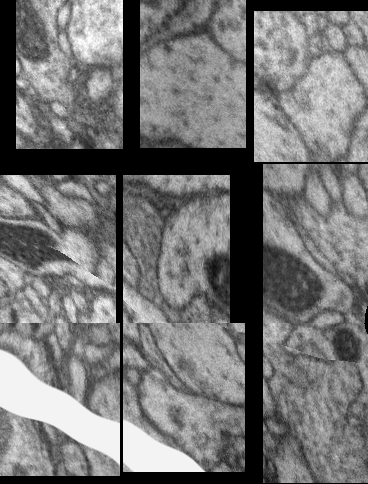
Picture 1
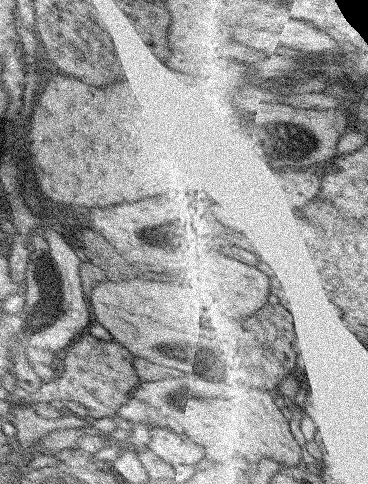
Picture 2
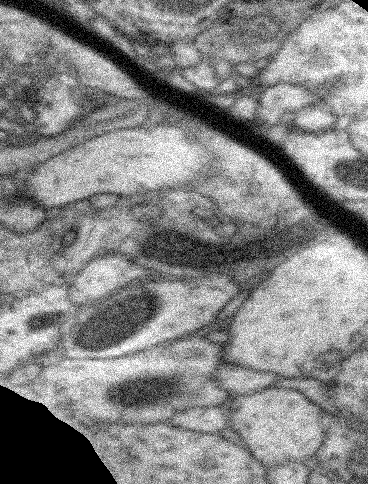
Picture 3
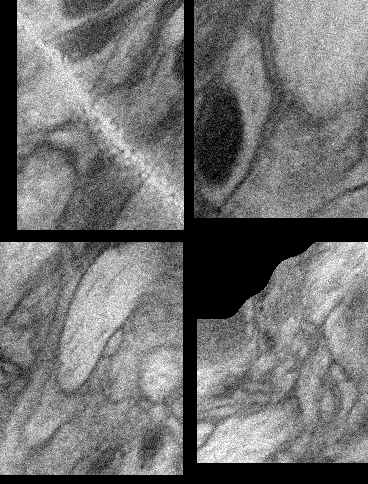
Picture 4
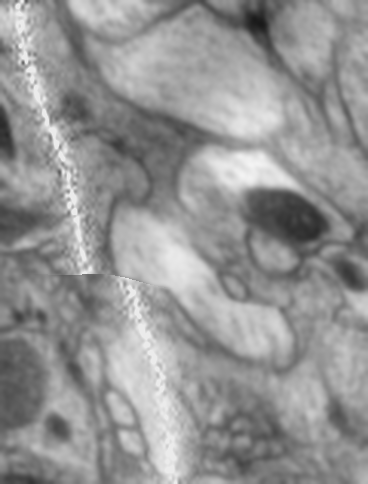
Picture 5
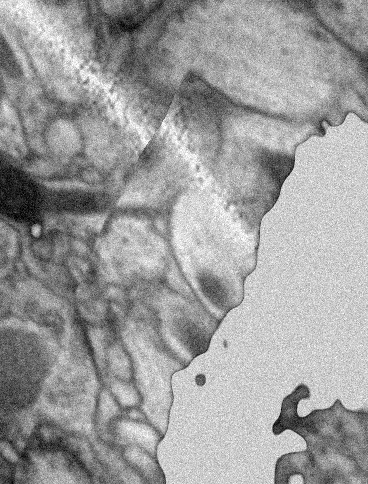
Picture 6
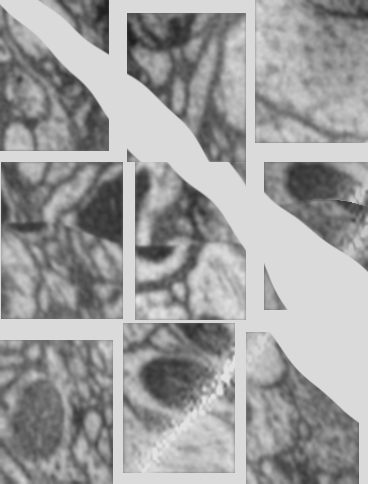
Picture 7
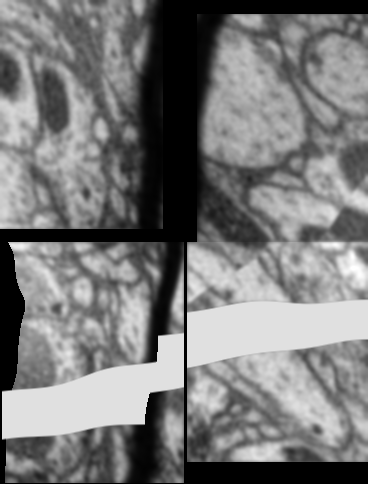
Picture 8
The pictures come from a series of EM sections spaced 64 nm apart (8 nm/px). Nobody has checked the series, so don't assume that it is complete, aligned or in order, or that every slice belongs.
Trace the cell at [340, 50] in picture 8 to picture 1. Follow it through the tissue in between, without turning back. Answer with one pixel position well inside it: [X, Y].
[323, 109]

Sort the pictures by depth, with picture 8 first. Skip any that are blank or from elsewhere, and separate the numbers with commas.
8, 3, 4, 5, 1, 6, 2, 7

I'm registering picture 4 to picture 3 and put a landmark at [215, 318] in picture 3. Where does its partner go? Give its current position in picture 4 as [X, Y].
[270, 80]

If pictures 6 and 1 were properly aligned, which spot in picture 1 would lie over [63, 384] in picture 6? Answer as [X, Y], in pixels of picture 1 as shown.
[19, 471]

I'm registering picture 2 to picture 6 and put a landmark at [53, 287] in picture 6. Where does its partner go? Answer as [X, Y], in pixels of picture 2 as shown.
[46, 427]

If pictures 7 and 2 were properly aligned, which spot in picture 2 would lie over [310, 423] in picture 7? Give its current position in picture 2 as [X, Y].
[338, 299]

